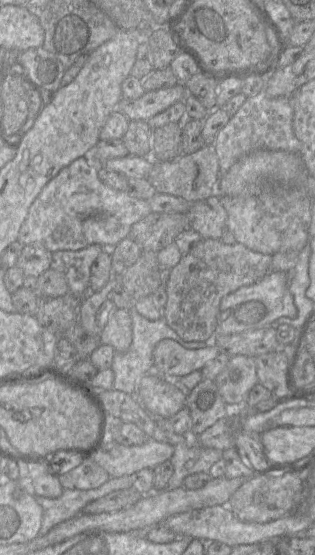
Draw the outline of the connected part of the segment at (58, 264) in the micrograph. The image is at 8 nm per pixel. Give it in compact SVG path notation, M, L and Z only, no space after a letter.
M94 244L78 251L56 251L50 268L65 276L70 294L83 299L90 292L91 267L105 250L110 249Z

